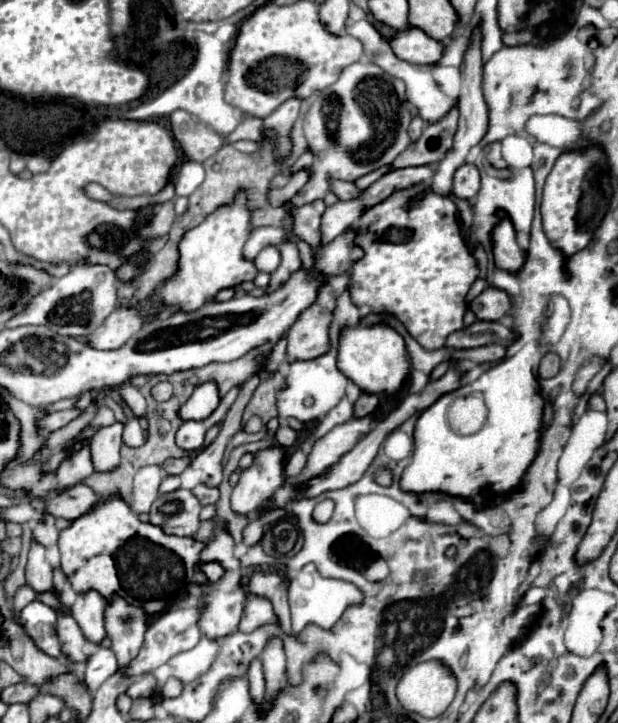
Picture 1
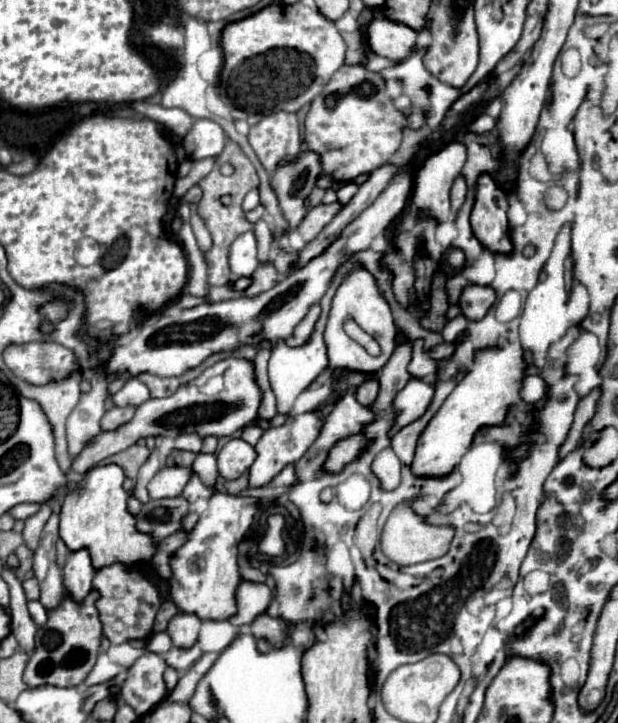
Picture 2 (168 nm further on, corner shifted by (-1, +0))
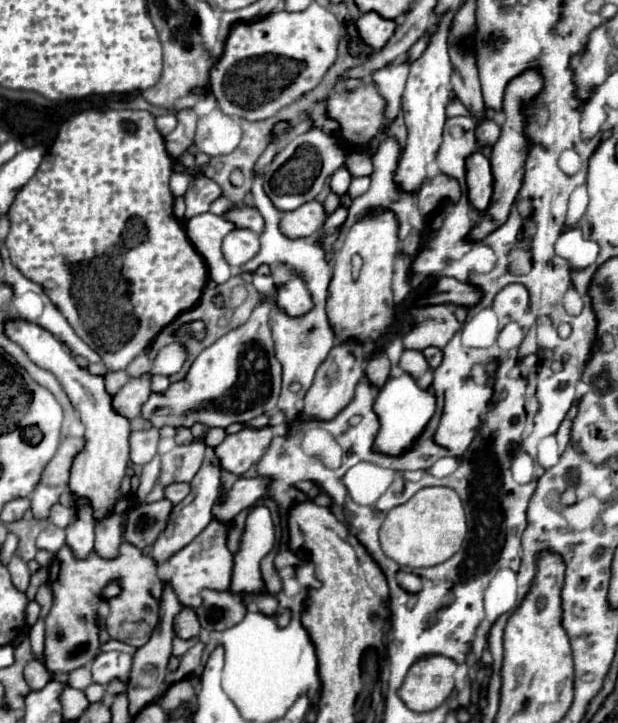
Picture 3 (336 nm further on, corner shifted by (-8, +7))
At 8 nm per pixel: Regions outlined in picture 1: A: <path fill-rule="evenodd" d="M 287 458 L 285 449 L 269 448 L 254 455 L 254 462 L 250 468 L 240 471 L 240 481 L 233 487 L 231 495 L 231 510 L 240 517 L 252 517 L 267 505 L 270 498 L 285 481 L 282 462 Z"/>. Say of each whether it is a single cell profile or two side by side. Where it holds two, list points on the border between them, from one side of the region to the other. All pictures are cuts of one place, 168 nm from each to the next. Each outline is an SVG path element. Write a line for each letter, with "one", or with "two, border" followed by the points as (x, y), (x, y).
A: one

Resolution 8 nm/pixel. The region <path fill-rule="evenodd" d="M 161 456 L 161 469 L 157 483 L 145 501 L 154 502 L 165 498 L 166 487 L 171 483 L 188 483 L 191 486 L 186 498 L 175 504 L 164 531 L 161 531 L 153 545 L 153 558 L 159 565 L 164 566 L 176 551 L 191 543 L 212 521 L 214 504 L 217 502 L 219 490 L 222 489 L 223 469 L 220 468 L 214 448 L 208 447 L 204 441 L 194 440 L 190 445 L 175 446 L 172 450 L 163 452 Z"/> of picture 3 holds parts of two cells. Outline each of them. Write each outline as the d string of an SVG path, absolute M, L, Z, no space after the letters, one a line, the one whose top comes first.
M194 440L190 445L175 446L163 452L157 483L145 501L154 502L165 498L168 484L190 484L203 465L206 447L206 442Z
M207 446L203 465L189 484L191 490L183 501L175 504L164 531L161 531L158 540L153 545L153 558L159 565L166 565L168 559L175 555L176 551L191 543L205 529L208 523L212 521L214 504L217 502L219 490L222 489L222 471L223 469L220 468L214 448Z

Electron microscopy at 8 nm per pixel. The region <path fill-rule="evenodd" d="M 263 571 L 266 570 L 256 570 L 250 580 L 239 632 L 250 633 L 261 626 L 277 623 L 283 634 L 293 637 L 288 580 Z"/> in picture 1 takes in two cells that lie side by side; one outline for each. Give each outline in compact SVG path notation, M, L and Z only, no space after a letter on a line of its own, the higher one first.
M258 569L250 580L249 595L264 598L272 604L277 617L277 624L282 633L293 637L291 628L291 612L289 609L289 583L282 580L278 574L264 574L264 569Z
M247 595L240 625L238 625L239 632L254 632L261 626L272 623L277 623L277 617L271 602L254 595Z

